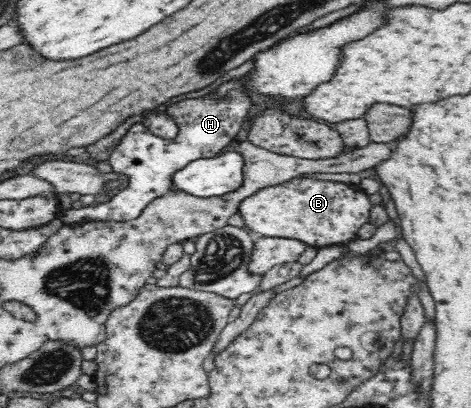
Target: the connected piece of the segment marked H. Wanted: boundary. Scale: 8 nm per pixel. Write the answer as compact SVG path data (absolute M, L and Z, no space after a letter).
M230 80L203 97L185 99L168 106L166 111L179 128L176 138L161 139L152 135L142 122L134 124L127 130L106 161L108 169L130 177L128 186L121 192L114 192L98 205L86 206L80 210L62 210L61 221L64 225L71 225L83 221L120 222L138 218L152 200L174 190L172 178L178 170L186 168L193 160L218 156L222 148L228 146L240 132L248 108L250 108L250 95L242 91L240 81Z

